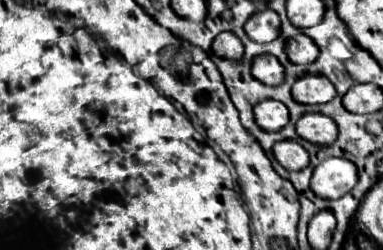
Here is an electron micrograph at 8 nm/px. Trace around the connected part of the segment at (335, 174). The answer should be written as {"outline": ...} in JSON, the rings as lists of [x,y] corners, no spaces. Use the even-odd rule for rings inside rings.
{"outline":[[[327,158],[313,170],[311,190],[317,198],[337,200],[357,184],[355,164],[345,158]]]}

